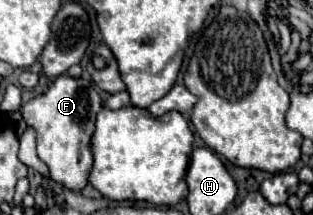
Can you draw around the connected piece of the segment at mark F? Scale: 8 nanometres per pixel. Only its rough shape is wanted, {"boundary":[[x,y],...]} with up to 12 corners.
{"boundary":[[61,75],[19,109],[51,179],[81,191],[103,101]]}

